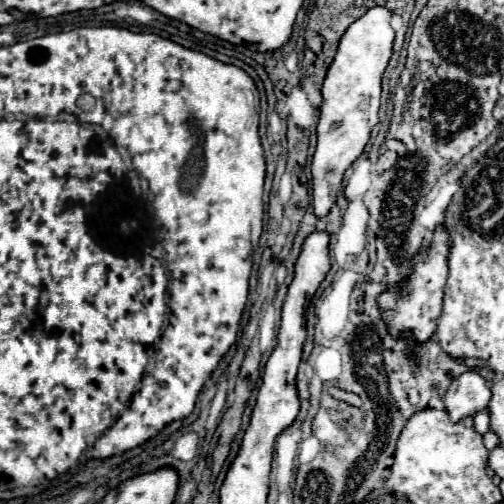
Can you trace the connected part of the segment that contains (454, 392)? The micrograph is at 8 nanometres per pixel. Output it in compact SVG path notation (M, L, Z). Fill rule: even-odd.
M467 370L449 386L445 406L451 420L461 420L483 410L491 396L491 384L477 370Z

